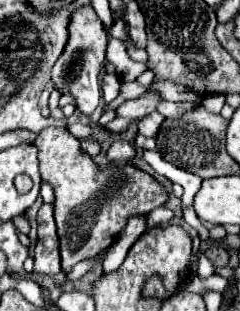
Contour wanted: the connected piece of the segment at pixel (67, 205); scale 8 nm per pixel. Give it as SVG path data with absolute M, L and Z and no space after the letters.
M47 127L37 133L35 147L39 149L39 167L45 181L49 181L55 189L55 221L57 235L61 241L61 271L71 273L73 265L85 257L93 257L103 249L109 249L117 235L127 225L129 217L147 215L151 209L167 203L169 195L161 183L157 183L149 173L137 169L131 163L113 161L105 169L101 169L91 157L79 151L79 139L73 137L65 127Z

